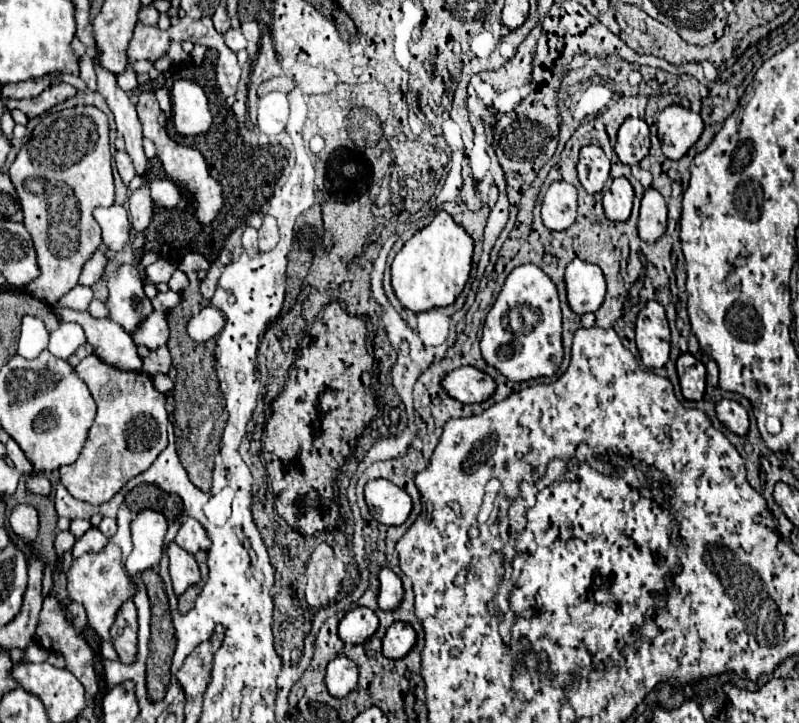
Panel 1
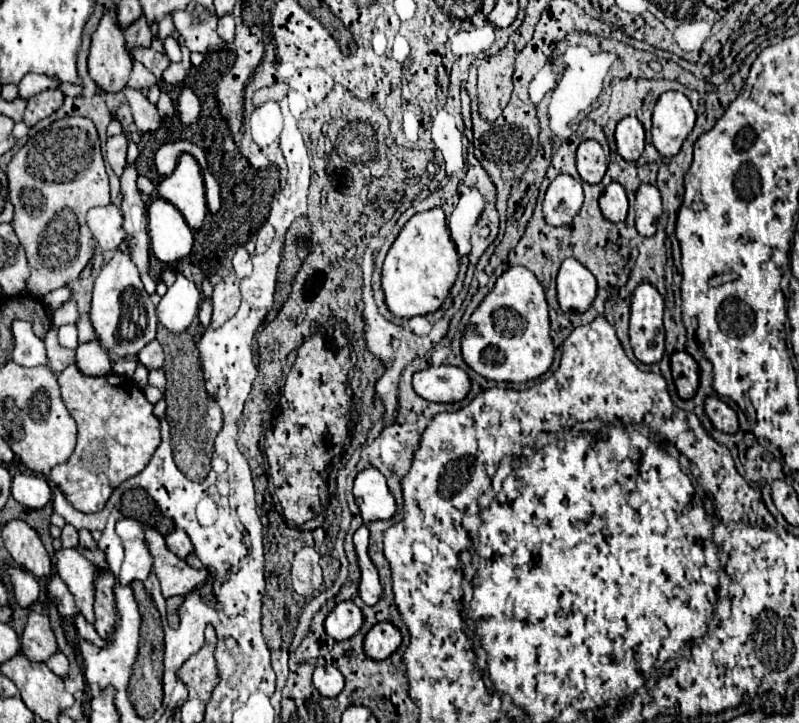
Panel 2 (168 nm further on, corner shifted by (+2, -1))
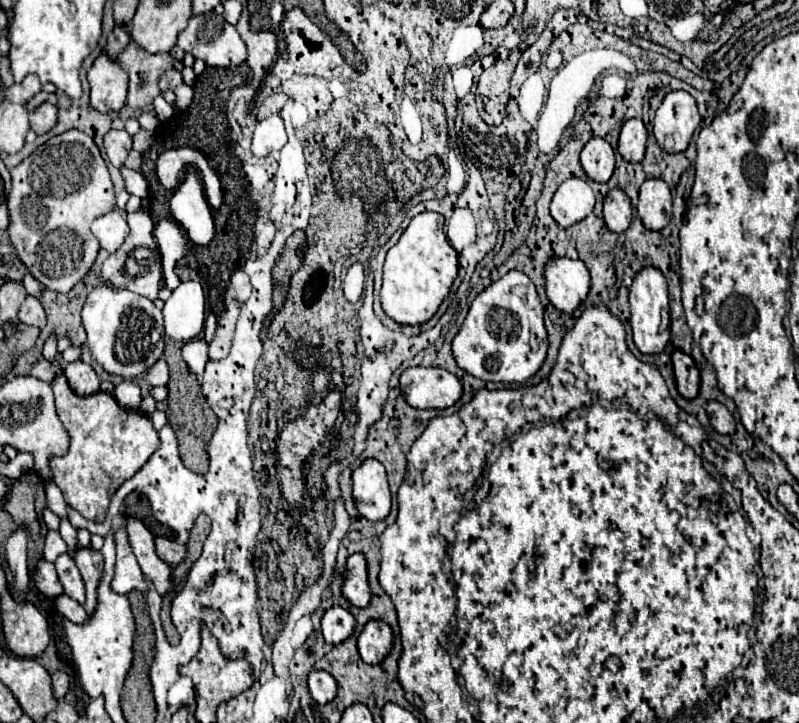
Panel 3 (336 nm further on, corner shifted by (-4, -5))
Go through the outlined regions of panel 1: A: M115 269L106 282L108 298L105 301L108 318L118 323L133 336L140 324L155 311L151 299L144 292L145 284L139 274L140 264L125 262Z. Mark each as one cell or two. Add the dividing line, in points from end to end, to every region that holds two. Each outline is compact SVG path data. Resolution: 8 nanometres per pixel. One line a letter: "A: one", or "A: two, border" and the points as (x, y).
A: one

